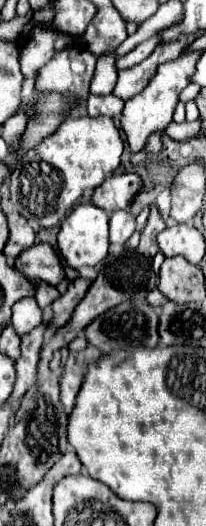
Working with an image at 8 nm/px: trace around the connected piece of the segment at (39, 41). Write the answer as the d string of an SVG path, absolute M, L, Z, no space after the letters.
M40 26L32 28L30 40L24 46L20 46L20 68L24 74L21 97L24 106L32 100L34 82L36 82L36 74L40 72L40 68L48 64L48 60L52 58L56 50L64 50L64 46L72 46L72 44L74 44L72 36L50 32Z

